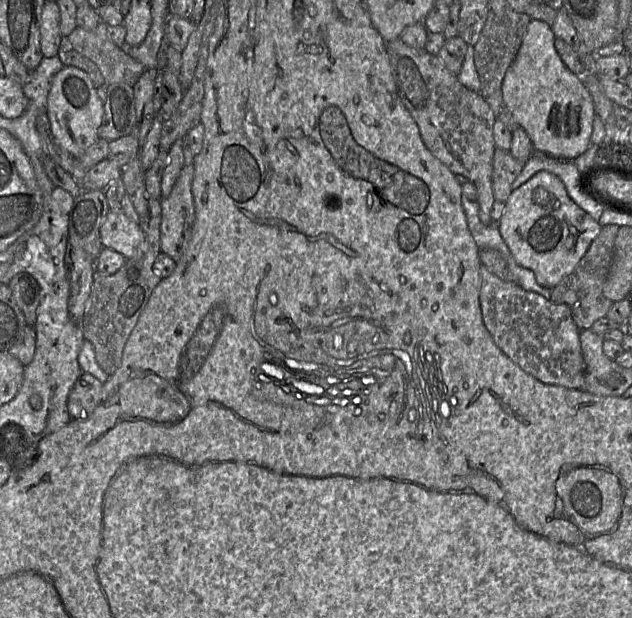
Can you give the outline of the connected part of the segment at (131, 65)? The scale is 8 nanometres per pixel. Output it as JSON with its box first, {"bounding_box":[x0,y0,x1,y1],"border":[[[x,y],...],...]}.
{"bounding_box":[68,21,146,87],"border":[[[102,21],[93,30],[86,30],[77,26],[68,36],[69,41],[76,52],[87,57],[98,66],[105,84],[123,83],[133,87],[146,69],[126,52],[125,47],[118,47],[113,43],[107,35],[107,26]]]}

